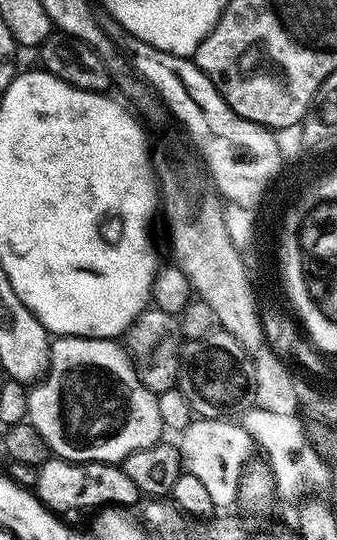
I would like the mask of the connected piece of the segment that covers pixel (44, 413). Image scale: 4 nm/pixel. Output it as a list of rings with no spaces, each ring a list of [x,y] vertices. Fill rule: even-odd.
[[[60,336],[52,344],[48,373],[28,391],[27,421],[31,422],[34,428],[38,428],[42,440],[46,440],[49,451],[57,458],[64,458],[67,462],[115,462],[120,464],[123,463],[126,456],[130,456],[142,448],[157,445],[161,441],[160,433],[164,430],[164,414],[160,411],[160,402],[161,399],[153,394],[150,388],[146,388],[146,384],[142,384],[136,366],[132,362],[132,355],[119,341],[111,338],[70,338]]]

